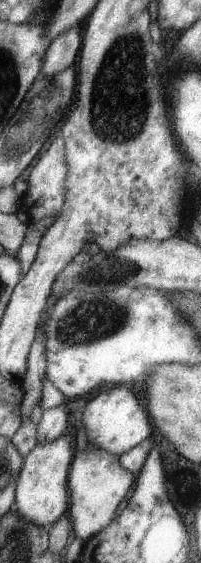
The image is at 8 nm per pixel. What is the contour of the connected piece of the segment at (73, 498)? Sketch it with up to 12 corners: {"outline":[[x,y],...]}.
{"outline":[[88,444],[69,466],[68,520],[84,542],[119,514],[135,475]]}

